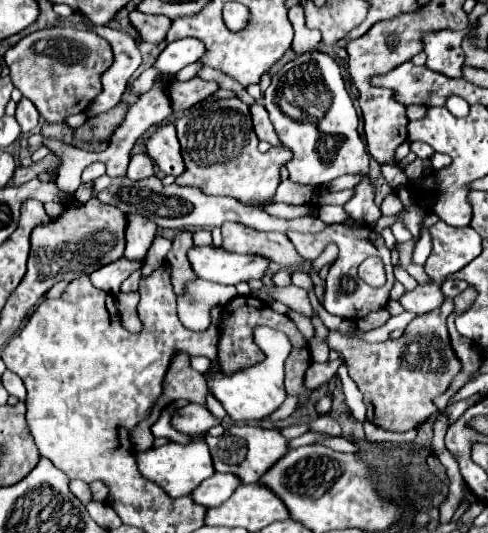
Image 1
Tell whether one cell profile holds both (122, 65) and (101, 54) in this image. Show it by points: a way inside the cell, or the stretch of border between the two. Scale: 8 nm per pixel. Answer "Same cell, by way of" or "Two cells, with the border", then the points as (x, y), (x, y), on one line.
Two cells, with the border (87, 108), (101, 95), (103, 91), (102, 75), (106, 72), (106, 69), (111, 67), (114, 60), (111, 43), (102, 36), (99, 36), (93, 28)

